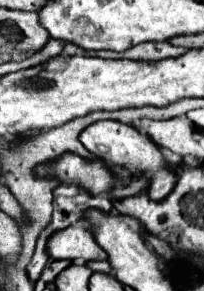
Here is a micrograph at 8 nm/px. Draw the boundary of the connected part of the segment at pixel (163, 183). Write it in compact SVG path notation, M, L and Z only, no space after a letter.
M96 121L92 125L88 125L82 133L80 133L80 143L92 153L92 155L98 155L106 161L110 161L112 165L122 165L126 167L130 173L136 173L136 175L144 175L148 179L148 193L150 193L150 199L154 201L160 201L164 199L174 183L176 183L176 175L172 173L172 169L168 169L168 163L164 161L162 153L158 151L156 143L140 133L134 125L124 125L120 121Z

